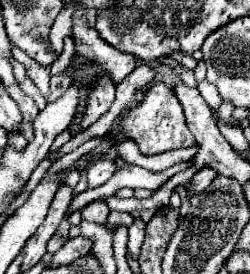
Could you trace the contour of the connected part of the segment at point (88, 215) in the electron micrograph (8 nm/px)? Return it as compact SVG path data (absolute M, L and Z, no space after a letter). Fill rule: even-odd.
M93 201L93 203L89 203L87 207L83 207L81 213L83 213L83 219L85 219L85 221L93 221L93 223L103 225L105 219L107 219L109 207L107 207L103 201Z

